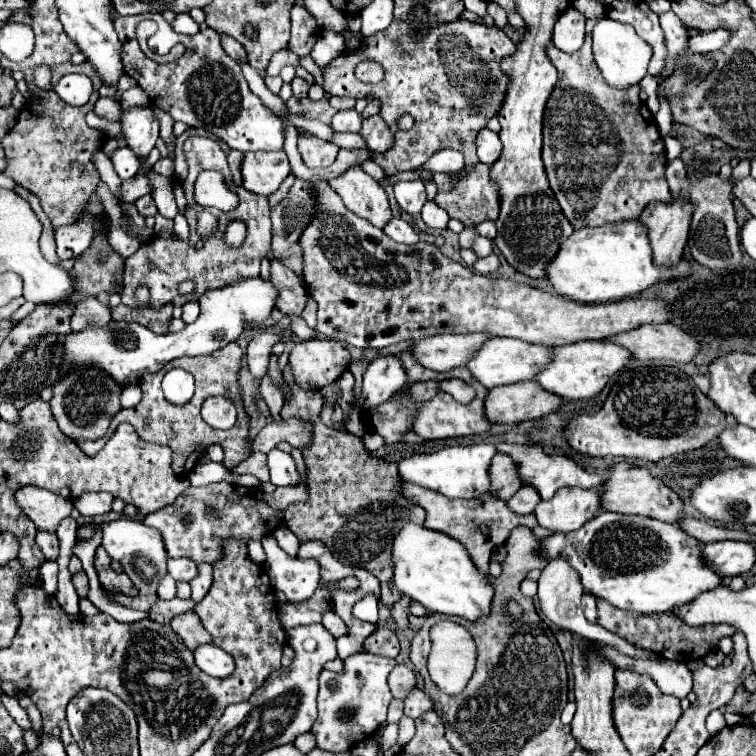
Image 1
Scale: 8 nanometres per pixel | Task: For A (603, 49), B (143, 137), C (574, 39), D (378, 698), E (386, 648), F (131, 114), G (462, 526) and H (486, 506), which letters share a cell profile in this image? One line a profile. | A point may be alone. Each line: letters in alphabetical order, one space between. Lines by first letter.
A
B F
C
D
E
G H

